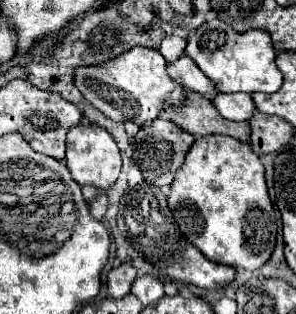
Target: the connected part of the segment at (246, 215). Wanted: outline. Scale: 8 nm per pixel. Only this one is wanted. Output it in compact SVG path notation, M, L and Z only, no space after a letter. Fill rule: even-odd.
M214 134L196 140L186 156L186 162L182 164L182 170L178 170L174 182L170 184L168 206L186 238L190 238L190 242L194 242L194 246L216 264L226 264L238 270L258 270L268 262L276 248L278 228L272 220L274 206L266 188L264 164L258 154L250 150L250 144L238 142L236 138Z

